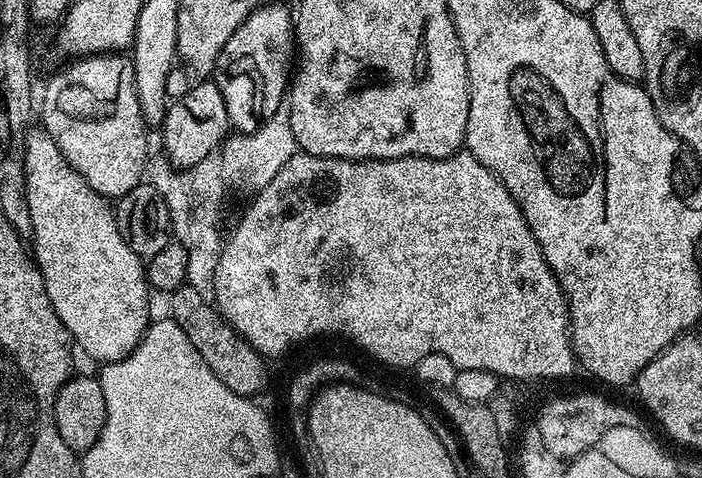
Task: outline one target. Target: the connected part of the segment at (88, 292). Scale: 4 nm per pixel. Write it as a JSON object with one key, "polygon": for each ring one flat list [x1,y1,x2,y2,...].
{"polygon":[[32,130,25,135,23,145,24,169,26,170,26,202,30,206,30,222,34,222,34,234,30,244,34,249,36,266,40,269,44,279,46,294,54,306,54,314,58,314,62,326,66,326,69,337,74,341,75,347,79,351,81,348,92,360,100,360,99,362,104,364,112,364,124,356,129,356,135,350,140,339,144,337,144,332,150,323,150,315,148,316,148,292,150,293,150,285,145,277,145,261,138,254,134,254,134,250,130,250,130,246,122,238,122,234,118,230,118,222,116,221,113,205,105,197,99,196,82,176,71,168,66,162,66,158,62,158,62,150,58,150,54,138,50,138,47,132,43,130,37,130,37,132]]}

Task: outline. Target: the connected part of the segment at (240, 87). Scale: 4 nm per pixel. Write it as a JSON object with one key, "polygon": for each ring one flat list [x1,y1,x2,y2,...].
{"polygon":[[261,3,259,8,247,16,230,34,230,42,222,46,222,54,218,54,214,69,214,83,222,90,222,98,226,102,226,114,229,125,237,132,254,132,258,130,278,110,279,104,286,100,290,88,290,69,294,64,294,16,284,4]]}

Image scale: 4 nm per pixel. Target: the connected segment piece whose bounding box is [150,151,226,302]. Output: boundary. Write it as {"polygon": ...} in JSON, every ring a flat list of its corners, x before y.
{"polygon":[[214,151,210,155,202,158,200,162,189,168,177,170,168,163,167,159,153,159,150,164,150,182,162,194,162,198,168,207,170,222,172,223,172,236,174,240,181,243,186,248,186,283,194,286,198,294,206,301,215,301,214,294,214,270,218,270,218,258,222,247,222,232,220,236,220,203,224,200,224,188,226,181,223,174,223,164,220,161,219,151]]}

